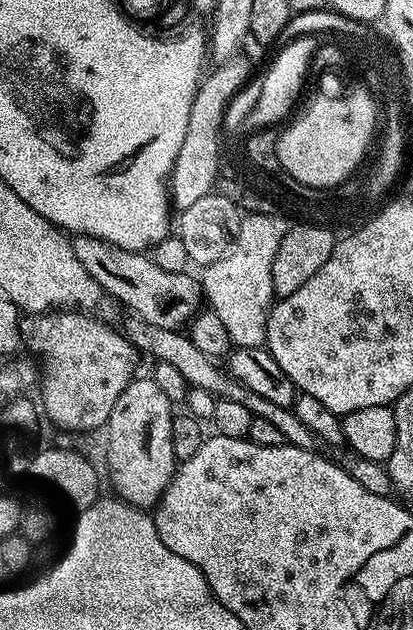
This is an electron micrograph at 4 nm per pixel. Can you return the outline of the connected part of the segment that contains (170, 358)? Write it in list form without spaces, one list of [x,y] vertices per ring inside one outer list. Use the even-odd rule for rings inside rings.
[[[128,317],[124,327],[122,326],[122,334],[134,344],[137,352],[144,354],[145,351],[146,354],[153,355],[153,360],[169,362],[174,365],[174,368],[182,373],[182,377],[185,378],[189,387],[206,389],[206,393],[221,399],[238,401],[238,405],[246,405],[246,409],[250,409],[255,418],[272,422],[277,427],[278,433],[284,435],[284,443],[287,446],[306,449],[307,451],[316,451],[321,446],[319,437],[311,429],[307,428],[302,421],[298,421],[298,417],[292,407],[274,405],[274,401],[269,401],[266,397],[246,389],[246,385],[242,385],[234,376],[228,374],[221,364],[219,367],[216,364],[219,362],[213,356],[202,353],[202,349],[197,349],[194,346],[194,341],[190,341],[190,337],[183,330],[171,331],[170,329],[162,329],[141,319]]]

